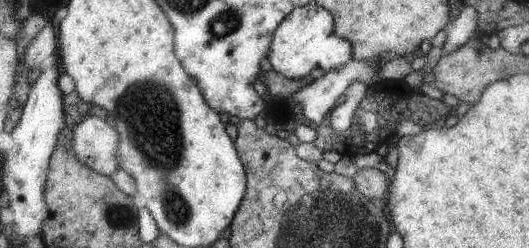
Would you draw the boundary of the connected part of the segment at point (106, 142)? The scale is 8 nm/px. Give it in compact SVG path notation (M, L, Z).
M85 116L73 126L74 153L82 164L95 173L110 176L117 170L117 146L120 146L118 130L105 120Z

